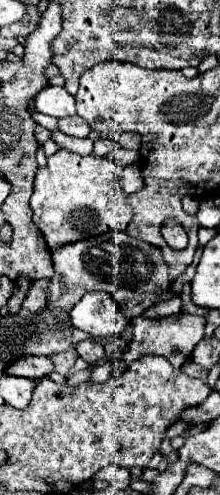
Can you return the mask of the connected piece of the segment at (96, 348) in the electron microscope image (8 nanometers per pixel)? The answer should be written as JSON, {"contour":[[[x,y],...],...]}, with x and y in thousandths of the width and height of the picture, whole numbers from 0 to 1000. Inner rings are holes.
{"contour":[[[418,683],[355,691],[355,695],[345,695],[345,707],[355,707],[364,723],[382,723],[382,727],[409,731],[409,735],[436,735],[436,731],[473,727],[473,719],[482,719],[473,699],[464,699],[445,687],[418,687]]]}

